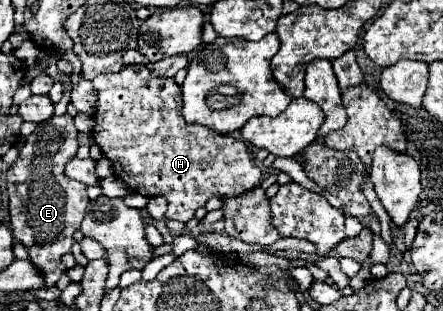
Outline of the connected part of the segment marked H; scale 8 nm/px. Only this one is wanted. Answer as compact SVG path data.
M124 65L122 71L118 73L102 73L102 75L96 75L96 79L92 81L96 93L98 93L98 105L96 105L96 125L94 125L94 131L92 131L92 137L96 141L96 145L102 149L102 153L112 161L112 167L114 167L114 173L116 177L120 177L134 193L140 193L144 197L166 197L168 201L168 213L166 217L168 219L176 219L176 221L188 221L194 217L196 209L202 207L206 203L208 197L226 197L226 195L238 195L238 193L244 193L248 189L254 189L260 181L262 181L262 171L260 167L254 163L254 157L248 149L248 145L242 141L242 139L236 139L232 135L218 135L214 133L212 129L206 129L204 125L194 125L194 123L186 123L182 113L180 113L180 107L182 107L182 89L180 85L172 79L172 77L154 77L150 67L148 65Z

